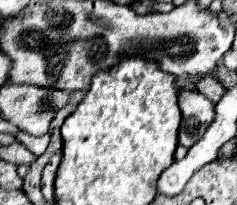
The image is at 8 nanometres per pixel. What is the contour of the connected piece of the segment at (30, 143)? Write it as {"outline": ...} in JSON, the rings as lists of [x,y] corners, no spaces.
{"outline":[[[18,132],[16,134],[16,140],[18,142],[22,142],[30,152],[34,152],[36,156],[42,156],[44,152],[46,152],[46,148],[48,148],[48,142],[50,142],[50,136],[46,134],[46,136],[30,136],[30,134],[26,134],[26,132]]]}

